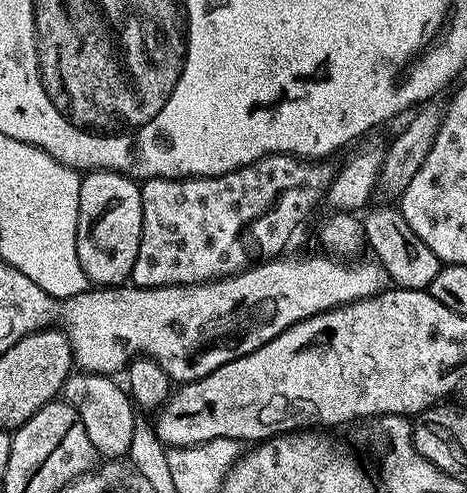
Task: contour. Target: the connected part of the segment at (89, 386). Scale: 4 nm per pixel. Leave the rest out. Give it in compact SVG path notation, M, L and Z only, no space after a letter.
M74 371L62 384L61 392L66 404L80 415L80 423L84 423L84 431L88 431L95 454L102 456L103 453L106 459L120 459L128 453L136 414L136 406L130 400L129 392L114 381L117 380L105 373Z

